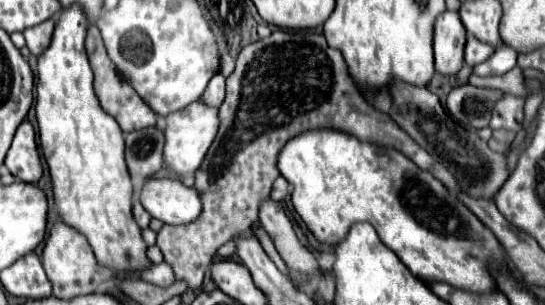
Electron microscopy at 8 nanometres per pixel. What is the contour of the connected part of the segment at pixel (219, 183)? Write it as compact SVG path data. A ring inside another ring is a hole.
M276 29L270 37L258 39L252 45L246 45L236 57L236 69L226 79L226 99L220 105L220 131L210 145L200 169L196 171L194 189L202 199L202 213L198 221L188 225L164 225L158 231L158 247L164 253L164 261L172 265L176 279L186 279L192 289L202 285L206 267L212 263L220 245L230 241L236 233L248 231L252 223L258 221L260 201L270 199L272 183L280 175L276 169L276 157L288 139L304 133L306 129L340 129L342 133L352 133L352 137L360 137L360 141L372 141L384 149L396 149L412 159L420 169L432 173L440 179L448 189L458 191L454 175L444 169L438 161L434 161L404 129L400 129L386 113L372 109L368 101L360 95L354 83L348 77L346 63L340 51L328 47L326 39L318 31L284 31Z

